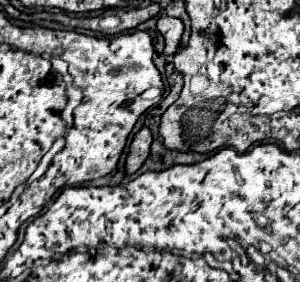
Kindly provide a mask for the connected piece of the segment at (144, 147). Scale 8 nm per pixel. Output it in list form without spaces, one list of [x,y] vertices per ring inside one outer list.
[[[142,127],[134,139],[132,139],[132,145],[130,145],[130,155],[126,159],[126,173],[132,175],[136,173],[144,161],[148,159],[150,155],[150,145],[152,145],[152,131],[148,127]]]

